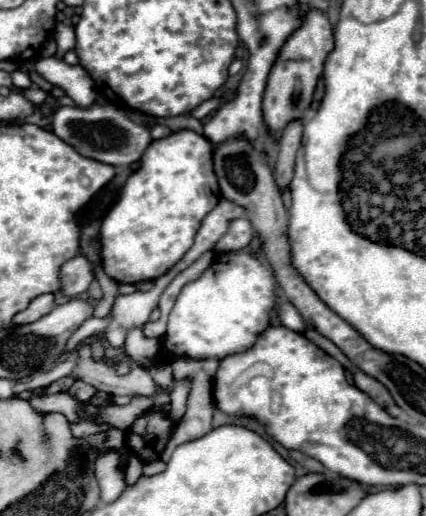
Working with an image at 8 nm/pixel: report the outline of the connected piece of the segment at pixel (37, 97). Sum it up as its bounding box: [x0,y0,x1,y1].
[22,88,46,106]

